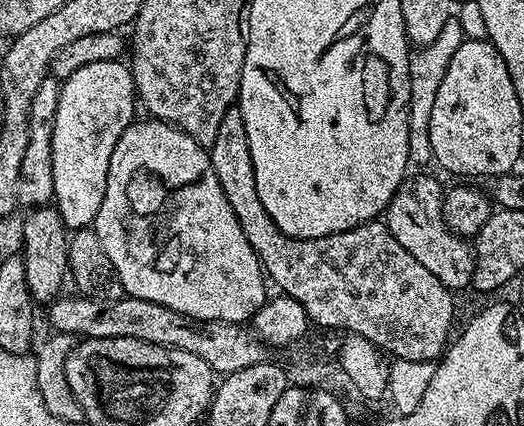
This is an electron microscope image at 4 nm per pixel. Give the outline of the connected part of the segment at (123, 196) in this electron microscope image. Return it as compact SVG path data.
M146 121L132 122L129 128L125 128L125 132L121 132L121 140L117 140L117 148L113 148L113 156L109 160L105 200L101 200L101 212L97 212L93 227L95 234L101 240L101 248L105 248L105 256L109 256L109 260L113 260L113 268L117 268L117 276L123 285L124 295L153 300L165 308L173 308L173 312L181 312L190 318L200 318L210 322L250 323L251 316L268 301L268 283L265 281L265 271L259 263L257 252L251 247L249 240L245 240L245 232L241 232L241 224L237 216L233 216L233 208L229 208L229 200L225 200L225 192L217 180L217 172L213 172L211 167L210 153L204 146L197 144L197 140L193 140L170 122Z

